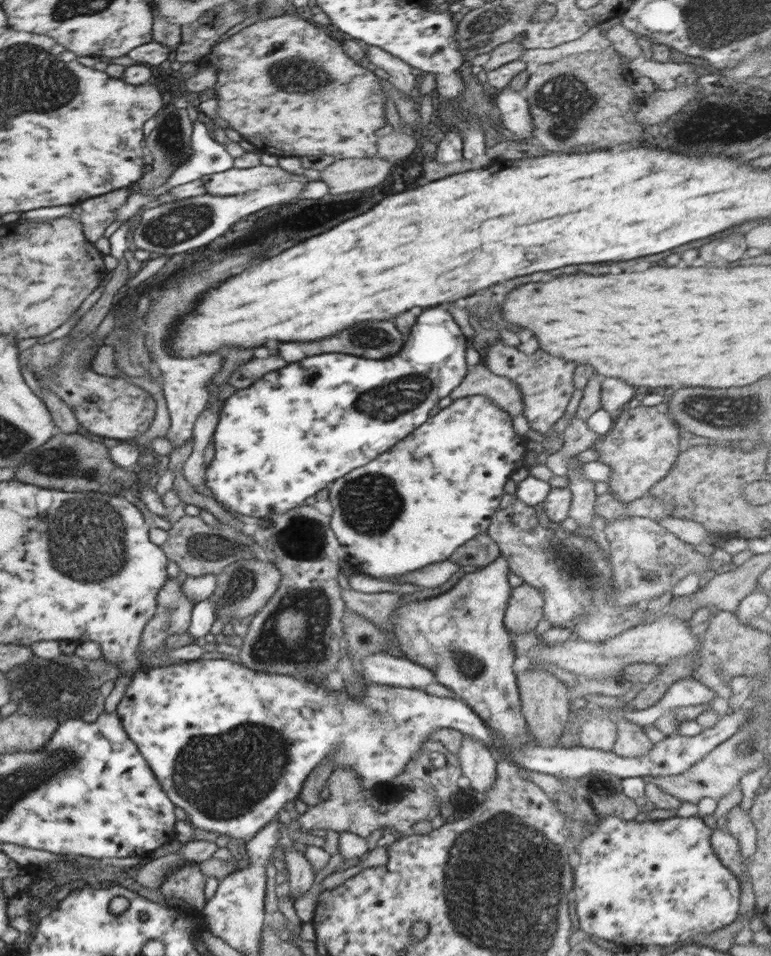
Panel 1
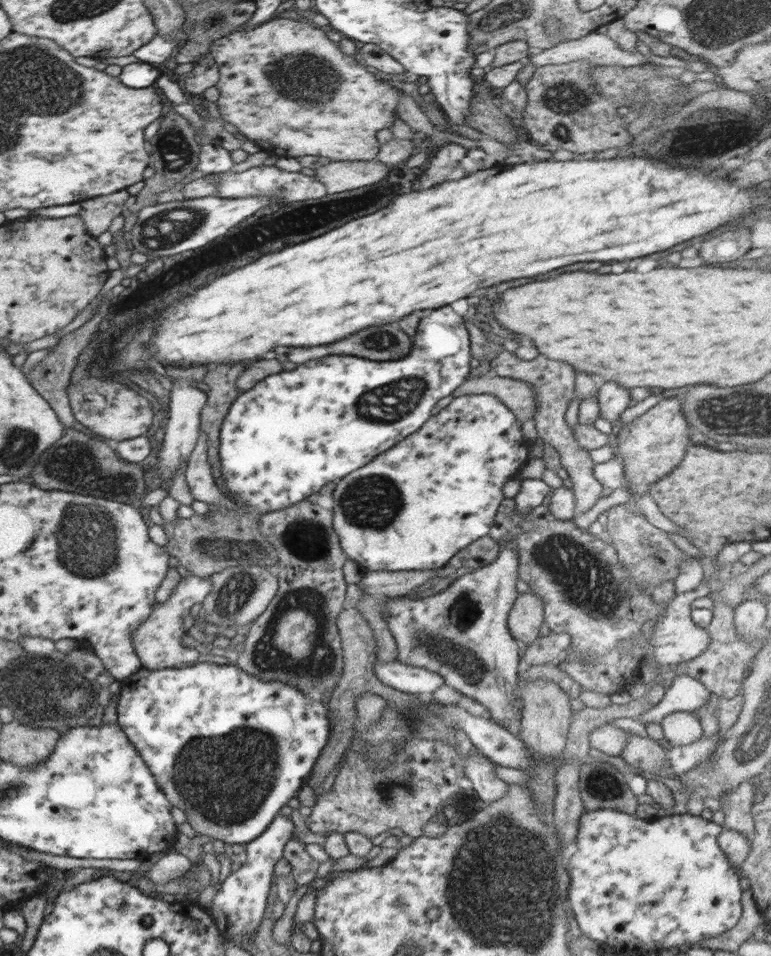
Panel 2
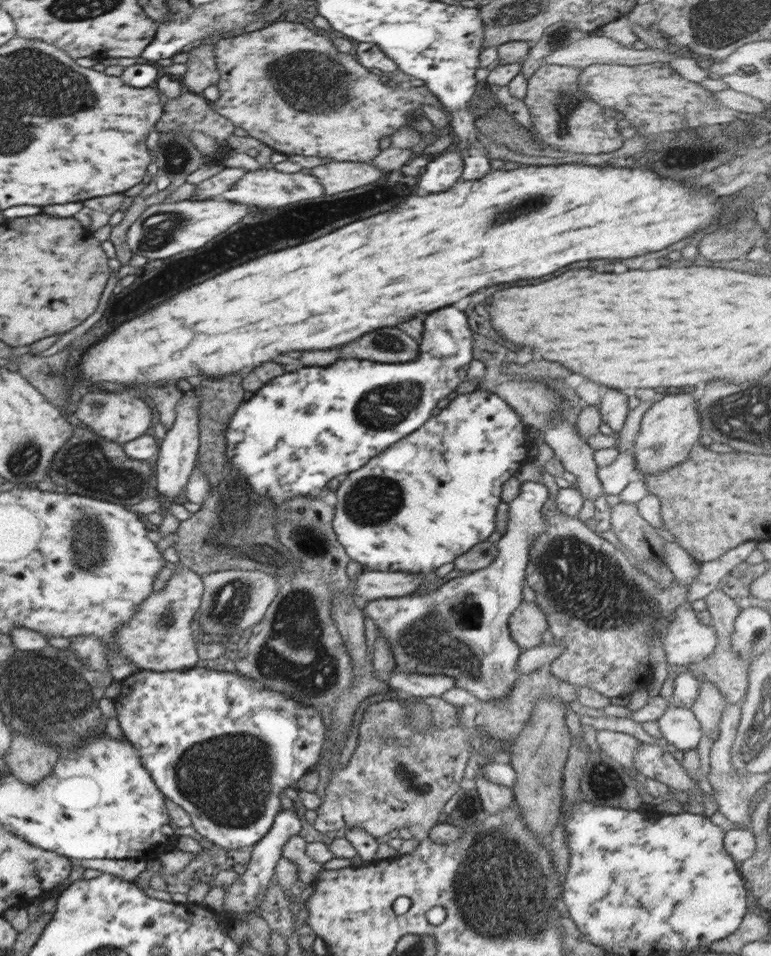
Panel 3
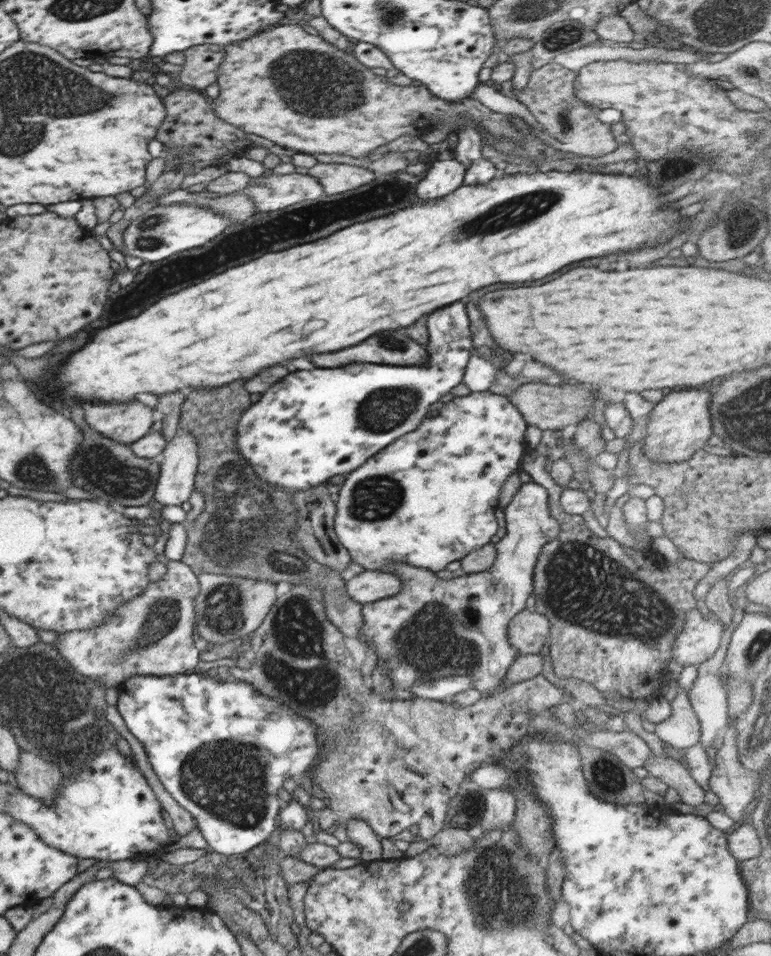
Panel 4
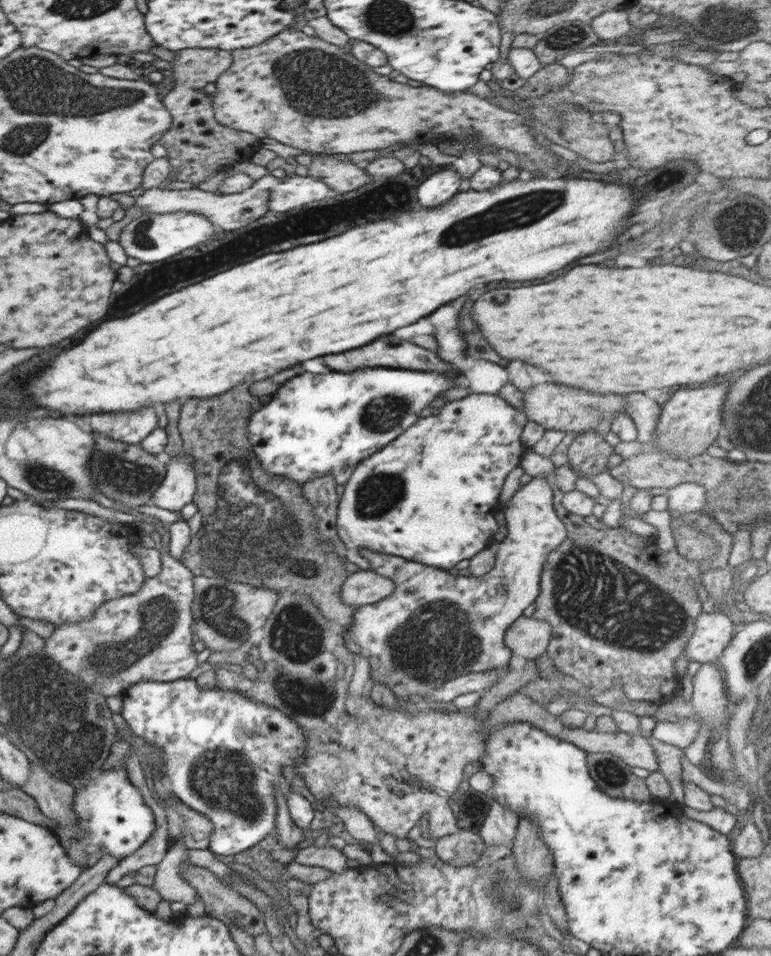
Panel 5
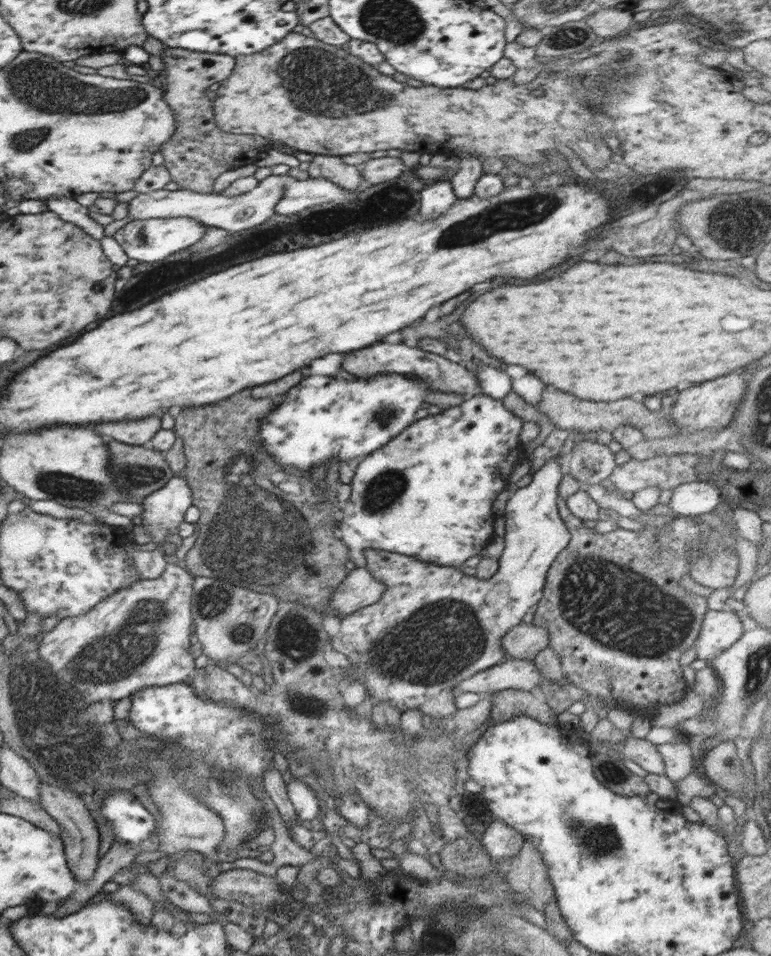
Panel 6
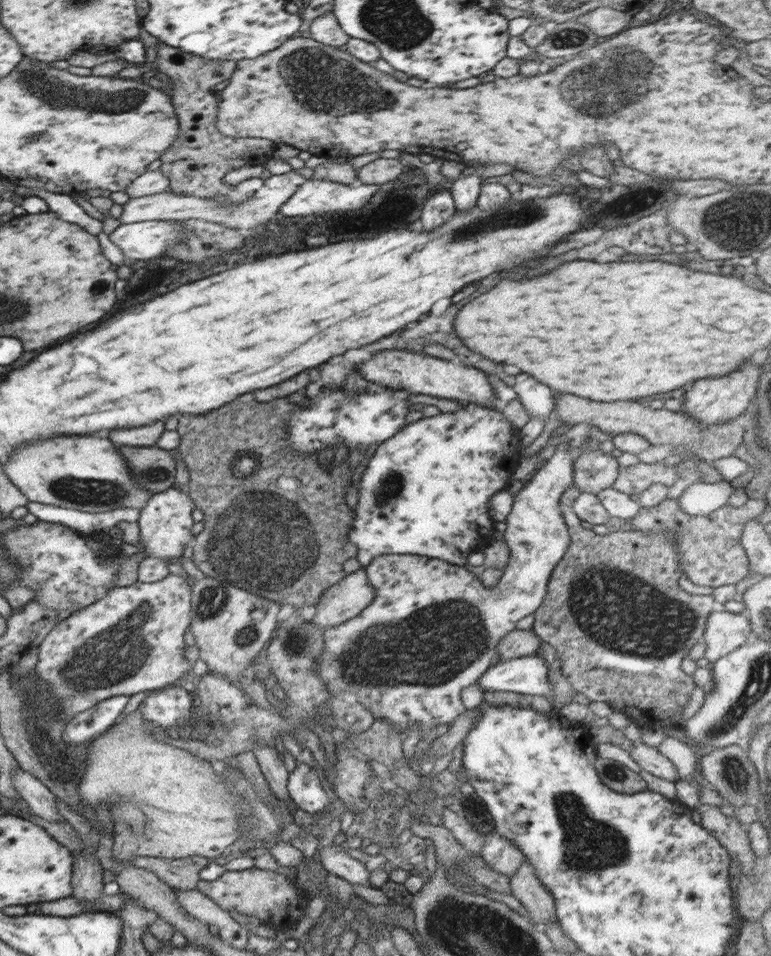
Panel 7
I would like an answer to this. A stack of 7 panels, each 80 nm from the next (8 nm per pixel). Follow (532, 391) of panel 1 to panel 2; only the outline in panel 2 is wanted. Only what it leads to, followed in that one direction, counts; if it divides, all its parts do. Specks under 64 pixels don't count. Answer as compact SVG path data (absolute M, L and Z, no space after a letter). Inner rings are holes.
M505 348L490 364L492 370L498 376L522 380L531 385L533 390L536 391L537 413L533 419L536 421L538 437L542 439L543 443L548 443L548 445L554 447L560 455L561 466L573 484L571 489L576 498L576 507L574 507L576 515L586 513L603 497L603 486L592 474L594 462L589 456L589 451L576 444L574 430L566 423L564 417L566 416L566 407L569 400L576 397L574 395L574 376L576 376L574 368L564 364L564 362L548 360L544 356L538 356L536 360L531 361L520 360L515 353L510 353Z

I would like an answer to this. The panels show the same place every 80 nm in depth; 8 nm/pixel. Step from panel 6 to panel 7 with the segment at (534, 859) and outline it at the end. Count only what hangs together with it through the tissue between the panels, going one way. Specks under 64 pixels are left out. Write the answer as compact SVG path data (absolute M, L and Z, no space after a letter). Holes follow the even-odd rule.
M525 858L520 868L510 876L510 886L514 895L527 909L532 923L550 924L554 919L555 900L540 882L531 862Z

